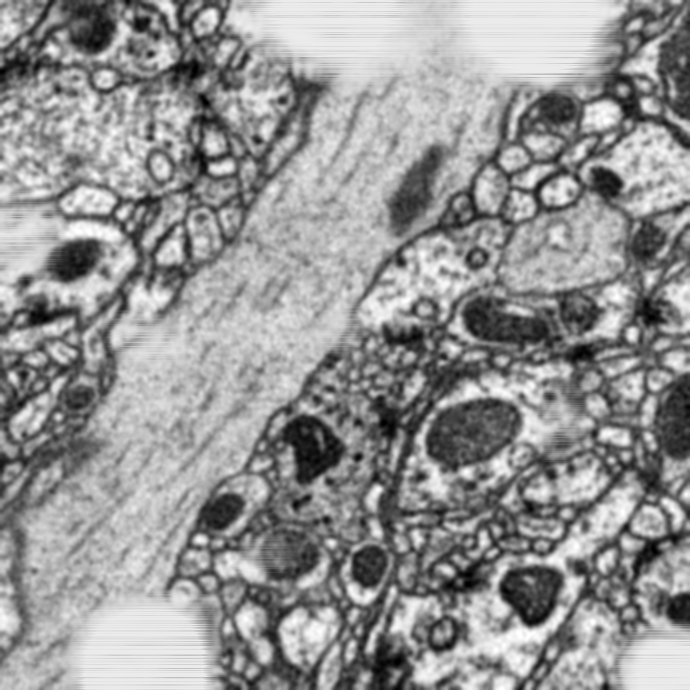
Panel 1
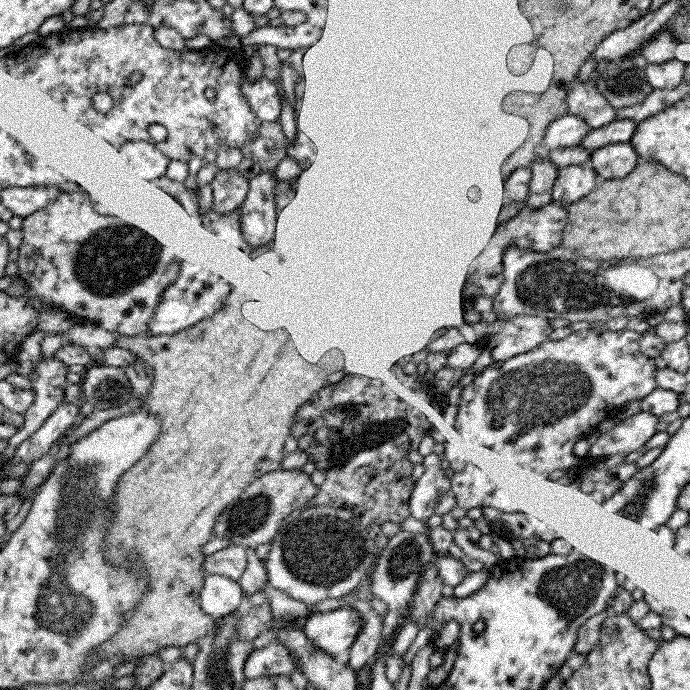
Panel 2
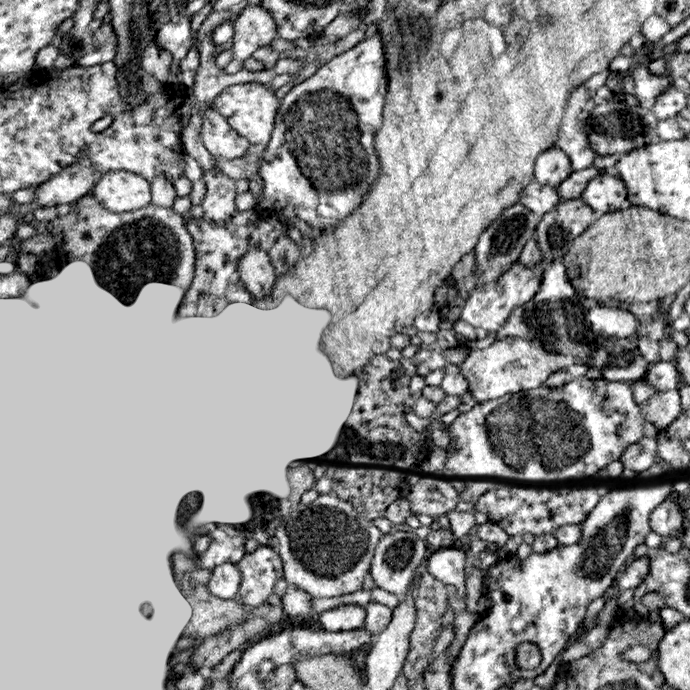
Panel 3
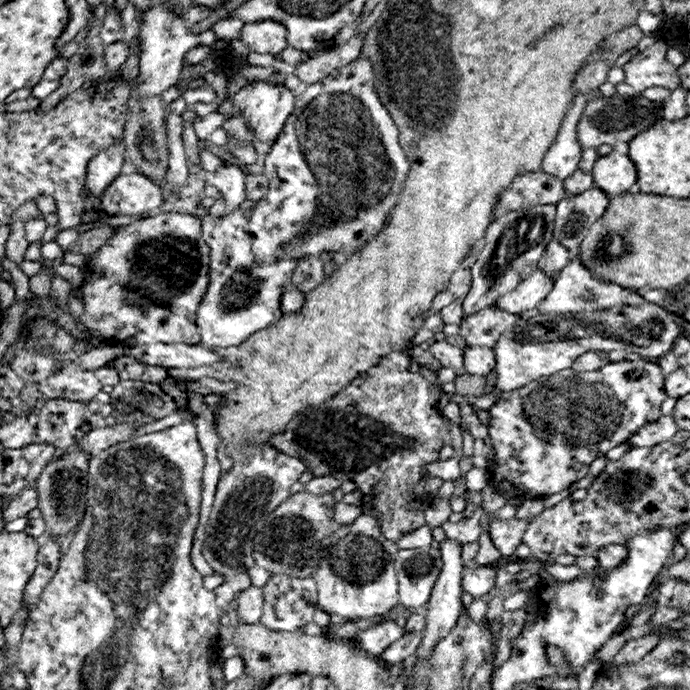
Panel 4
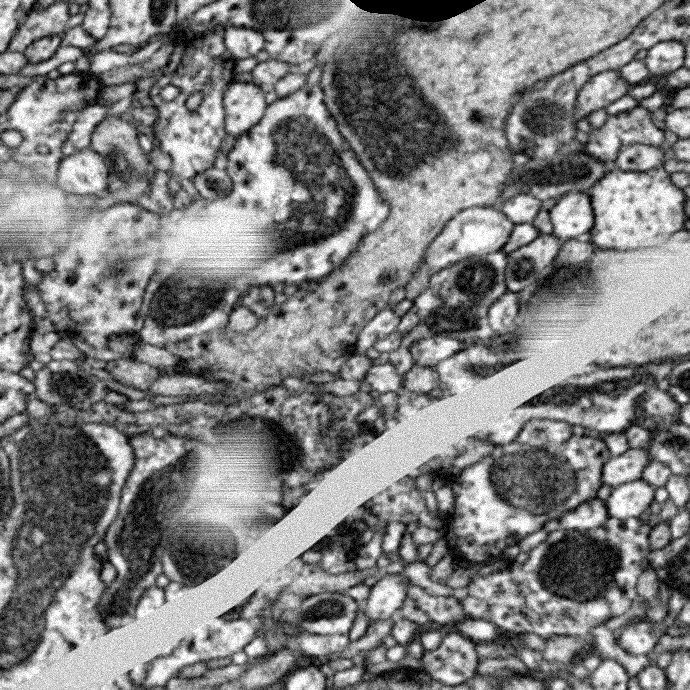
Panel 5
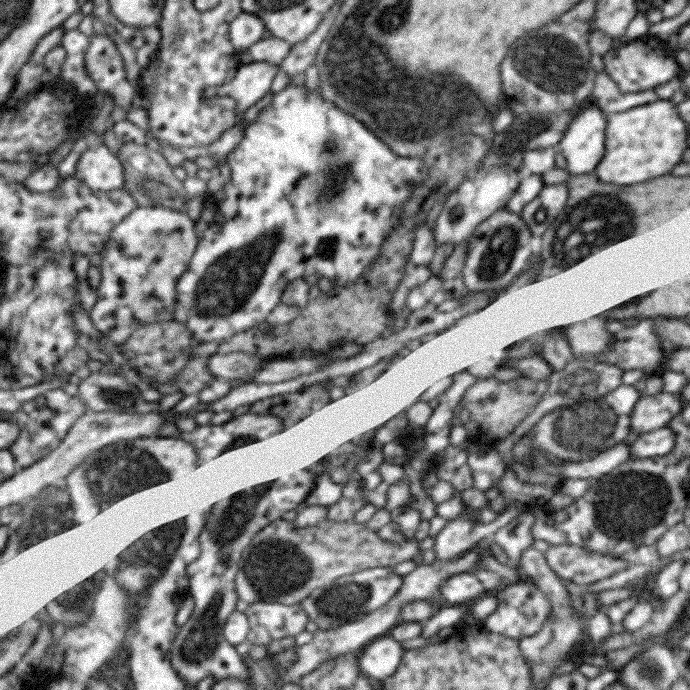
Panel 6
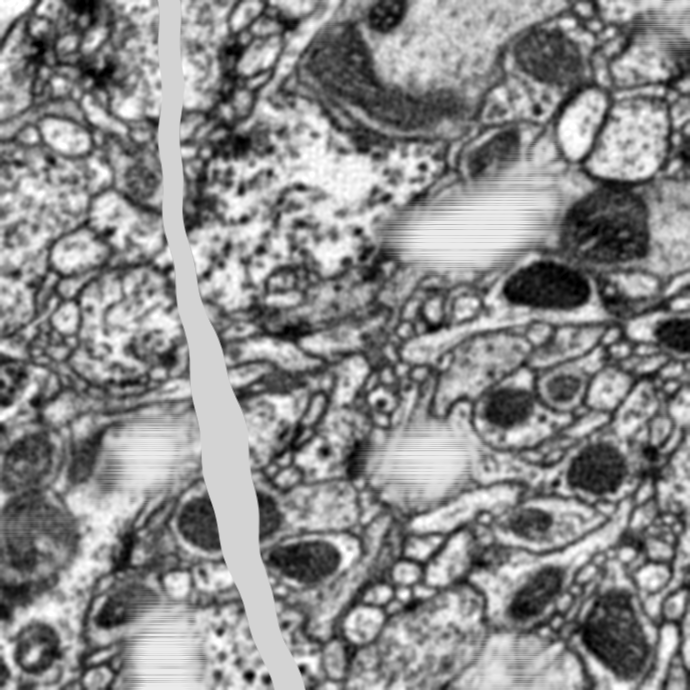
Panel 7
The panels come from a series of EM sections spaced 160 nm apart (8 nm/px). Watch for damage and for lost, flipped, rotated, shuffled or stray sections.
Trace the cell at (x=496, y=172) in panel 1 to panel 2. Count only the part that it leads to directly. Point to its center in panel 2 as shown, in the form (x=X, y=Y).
(x=545, y=172)

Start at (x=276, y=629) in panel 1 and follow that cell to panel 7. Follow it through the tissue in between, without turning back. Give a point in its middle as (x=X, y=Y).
(x=363, y=624)

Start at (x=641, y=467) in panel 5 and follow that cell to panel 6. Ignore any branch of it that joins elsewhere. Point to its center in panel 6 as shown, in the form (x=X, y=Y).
(x=650, y=414)

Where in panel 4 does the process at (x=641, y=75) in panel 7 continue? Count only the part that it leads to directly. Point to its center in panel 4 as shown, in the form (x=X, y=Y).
(x=650, y=69)

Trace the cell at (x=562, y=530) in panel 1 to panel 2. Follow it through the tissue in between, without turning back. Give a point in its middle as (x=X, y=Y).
(x=580, y=485)

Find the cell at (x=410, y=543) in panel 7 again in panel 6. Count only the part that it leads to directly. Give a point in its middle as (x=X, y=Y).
(x=461, y=588)

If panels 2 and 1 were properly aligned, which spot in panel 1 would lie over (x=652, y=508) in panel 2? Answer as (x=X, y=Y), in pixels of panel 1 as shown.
(x=587, y=544)

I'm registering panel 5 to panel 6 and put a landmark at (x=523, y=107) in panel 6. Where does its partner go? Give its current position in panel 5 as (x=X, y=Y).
(x=510, y=159)

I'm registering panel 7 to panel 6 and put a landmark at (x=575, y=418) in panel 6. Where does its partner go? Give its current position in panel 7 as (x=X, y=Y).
(x=550, y=382)

